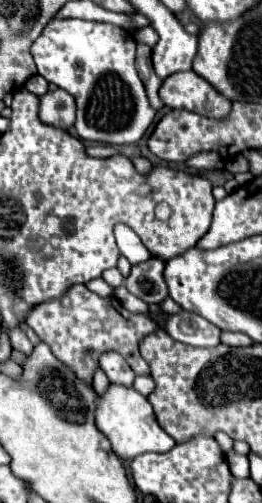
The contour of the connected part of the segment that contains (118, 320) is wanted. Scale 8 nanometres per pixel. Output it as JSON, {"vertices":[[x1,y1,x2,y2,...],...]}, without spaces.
{"vertices":[[83,284,71,286,61,298,33,306,25,318,25,324,31,326,35,334,51,346,51,352,61,362,71,366,71,370,75,370,77,378,81,378,83,382,93,380,95,364,99,362,99,354,103,354,105,350,115,350,123,358,127,358,127,362,133,362,135,374,149,374,149,366,139,354,139,338,157,330,157,324,149,316,125,310,113,296,101,298,87,290]]}

